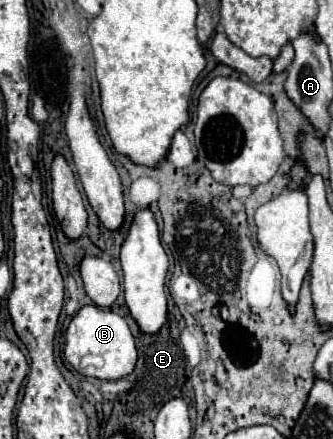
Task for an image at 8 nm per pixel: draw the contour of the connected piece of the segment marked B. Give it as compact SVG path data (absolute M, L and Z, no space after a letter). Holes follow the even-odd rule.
M85 305L69 323L67 331L65 331L65 359L83 375L87 377L95 377L95 379L121 379L125 375L129 375L137 363L137 349L135 339L129 331L127 321L113 313L113 311L105 311L103 307L97 305ZM93 357L97 359L97 365L91 361L91 365L87 365L87 361Z

